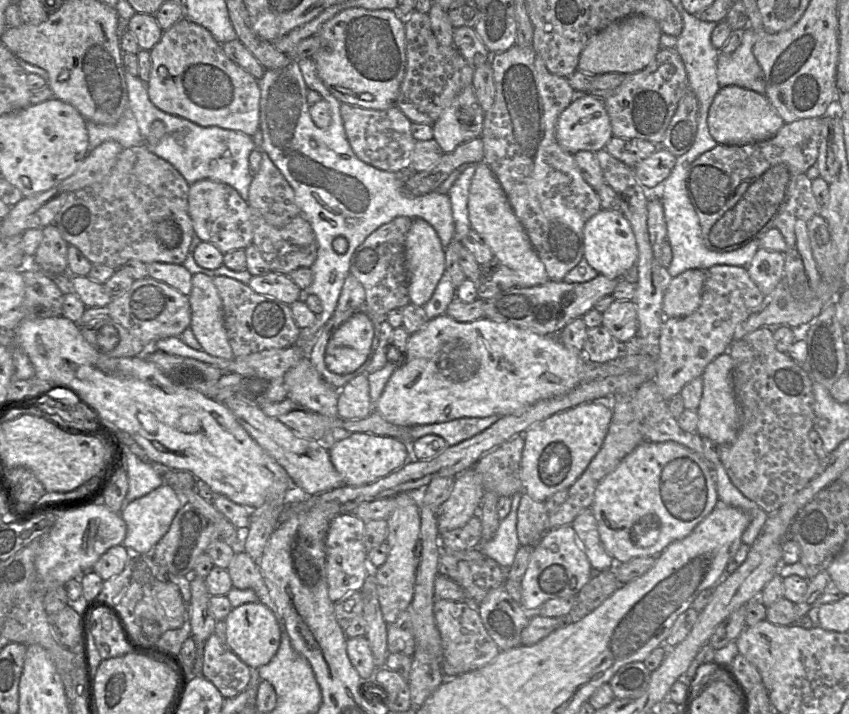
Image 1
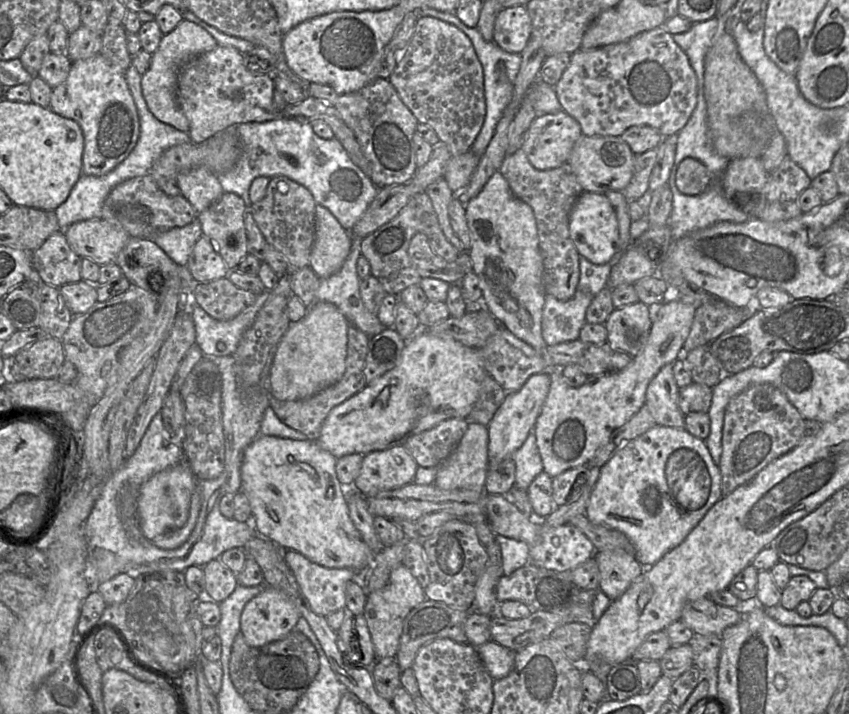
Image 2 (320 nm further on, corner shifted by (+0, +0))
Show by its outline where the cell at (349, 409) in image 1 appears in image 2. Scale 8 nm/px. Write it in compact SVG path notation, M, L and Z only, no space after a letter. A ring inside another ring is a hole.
M259 435L245 450L242 465L241 465L241 491L243 492L250 503L252 517L255 519L255 529L262 536L273 541L278 547L294 550L310 561L317 563L327 568L349 568L356 572L364 572L374 561L375 553L364 542L360 532L353 524L347 502L345 500L345 491L348 486L342 486L336 474L337 459L327 450L323 449L317 440L293 440L280 438L275 436Z

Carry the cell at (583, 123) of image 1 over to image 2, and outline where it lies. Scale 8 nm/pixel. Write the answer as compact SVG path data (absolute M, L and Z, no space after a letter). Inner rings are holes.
M564 110L539 114L530 125L521 148L534 168L549 170L568 163L572 149L582 135L579 123Z

